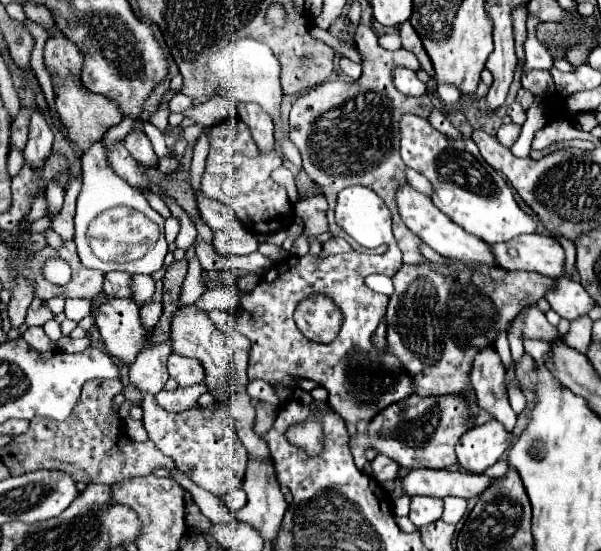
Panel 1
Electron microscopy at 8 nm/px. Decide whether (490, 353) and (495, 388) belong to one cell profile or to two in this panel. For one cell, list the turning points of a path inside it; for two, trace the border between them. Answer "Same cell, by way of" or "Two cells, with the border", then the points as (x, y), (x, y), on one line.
Same cell, by way of (487, 371)

